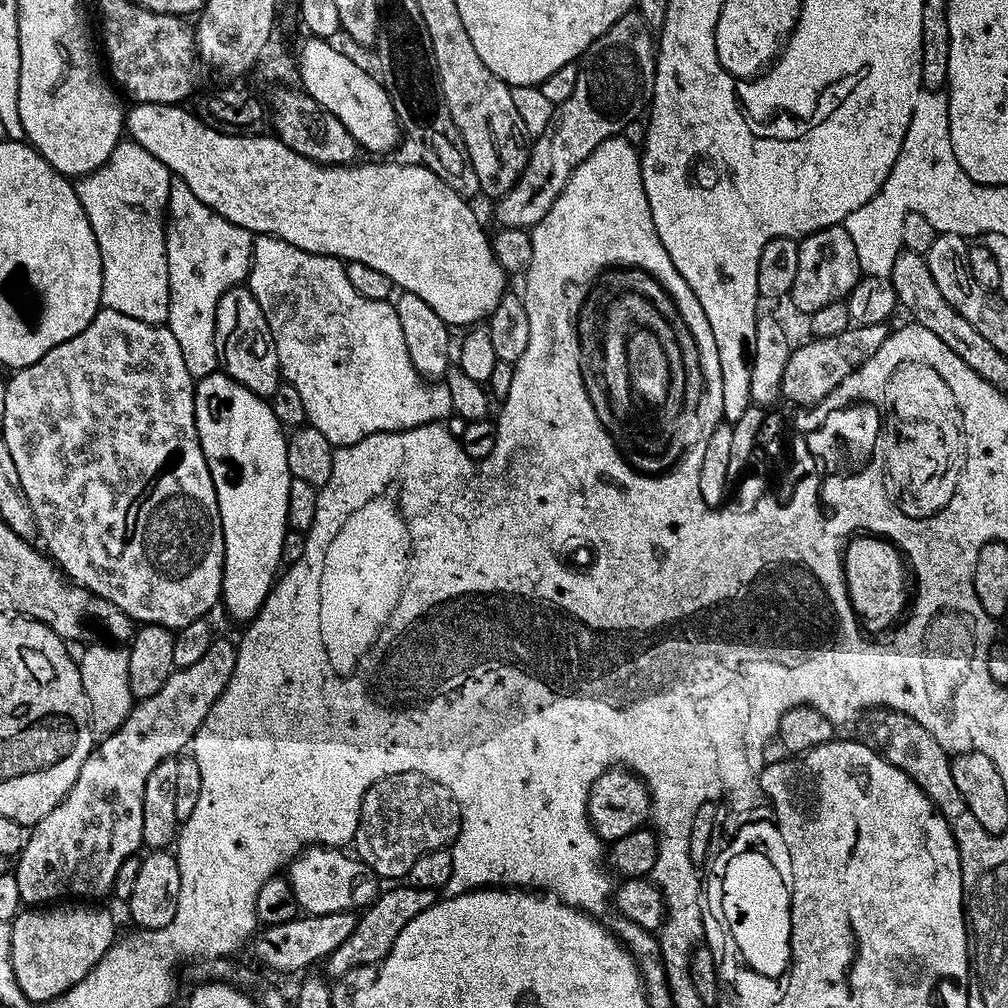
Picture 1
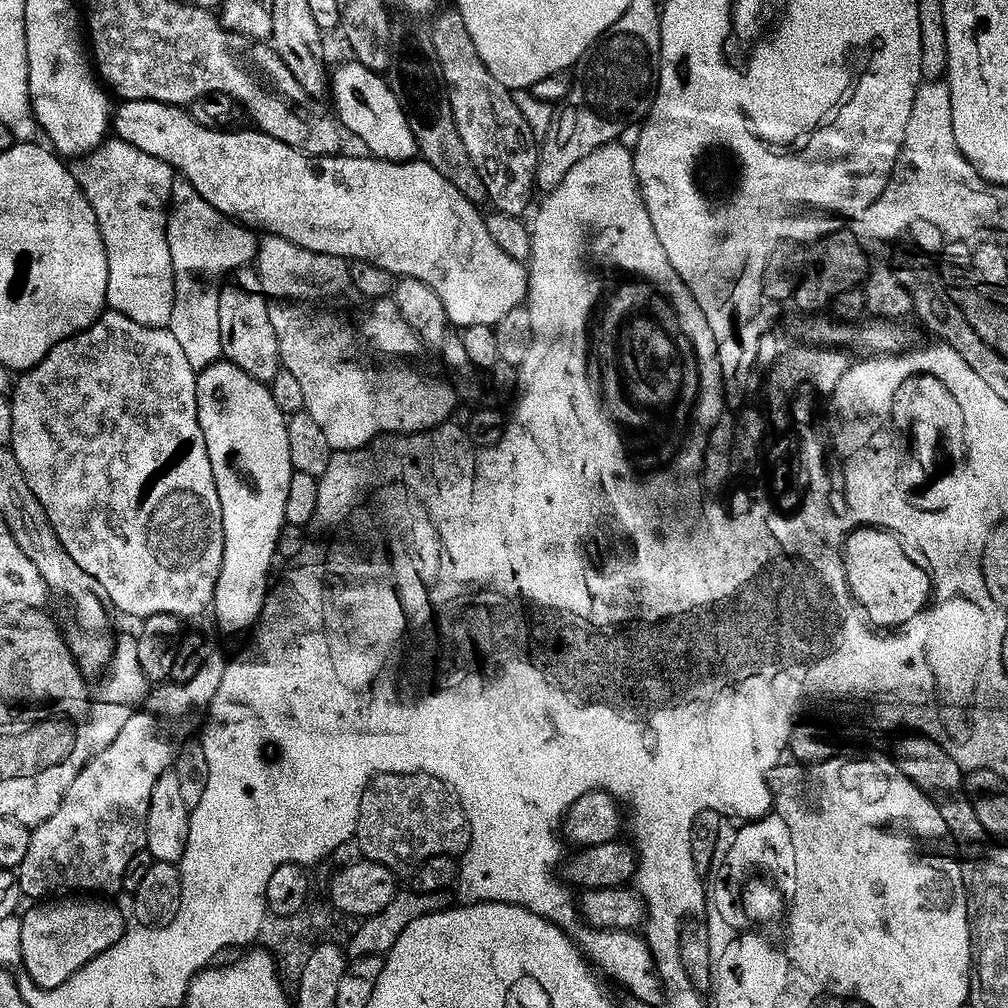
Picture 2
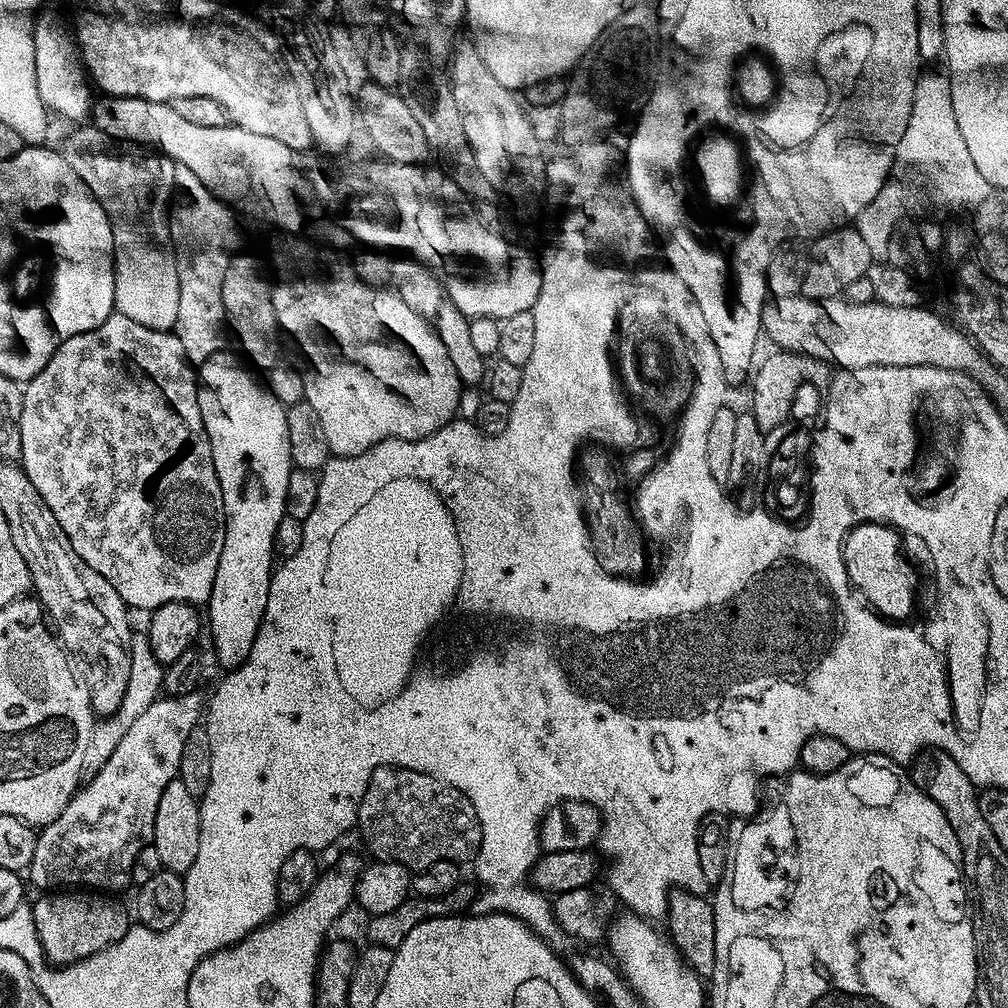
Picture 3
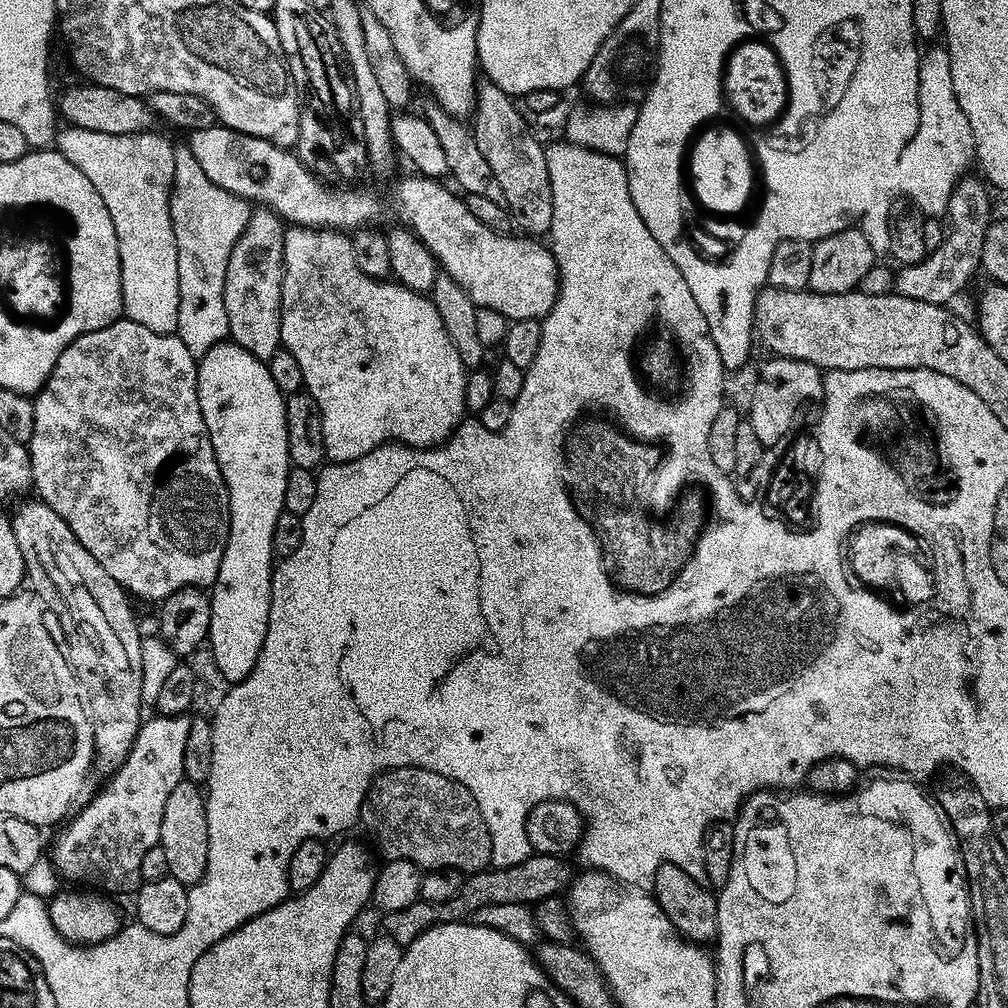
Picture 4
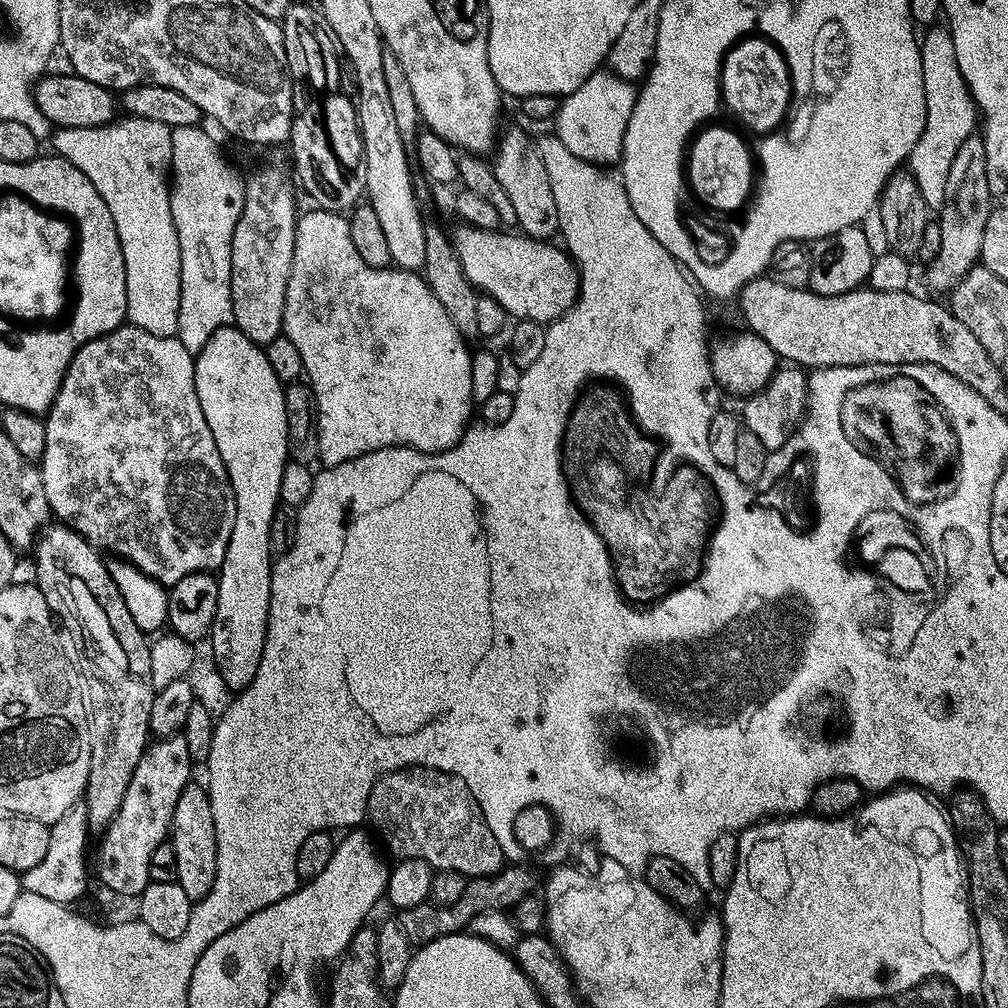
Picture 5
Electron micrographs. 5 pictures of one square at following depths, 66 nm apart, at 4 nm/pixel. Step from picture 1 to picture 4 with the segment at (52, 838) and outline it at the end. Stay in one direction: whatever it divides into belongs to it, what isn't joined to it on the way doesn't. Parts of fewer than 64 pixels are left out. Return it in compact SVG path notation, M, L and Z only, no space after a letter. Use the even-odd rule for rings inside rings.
M156 714L153 717L153 720L145 719L141 723L132 743L132 749L126 754L122 766L107 777L106 783L96 792L93 800L63 825L64 833L57 838L50 858L57 873L65 881L77 880L80 883L77 885L87 886L104 894L113 894L112 892L132 894L140 887L142 858L146 850L150 850L160 842L162 813L166 806L166 798L170 798L170 790L174 790L174 786L178 786L178 782L185 779L183 751L186 748L186 736L191 724L187 715Z

